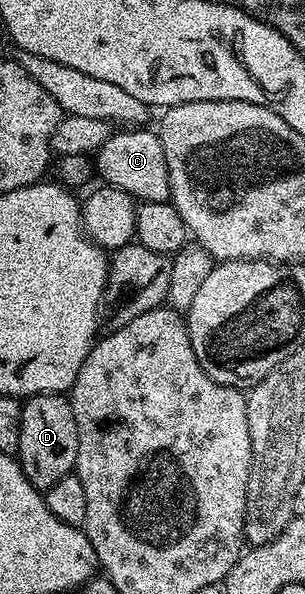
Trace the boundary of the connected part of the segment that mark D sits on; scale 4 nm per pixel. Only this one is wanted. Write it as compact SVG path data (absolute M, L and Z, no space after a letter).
M32 394L23 402L21 412L21 444L17 461L25 472L29 484L33 484L41 492L47 491L57 480L72 473L77 460L77 420L73 420L73 408L63 394Z

